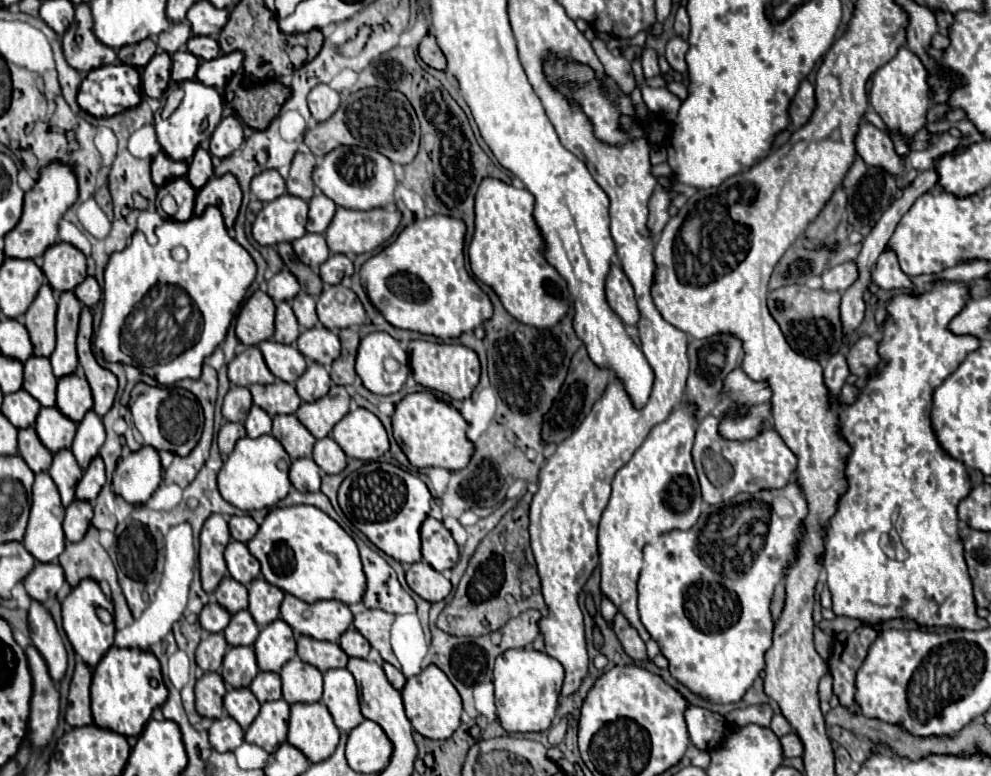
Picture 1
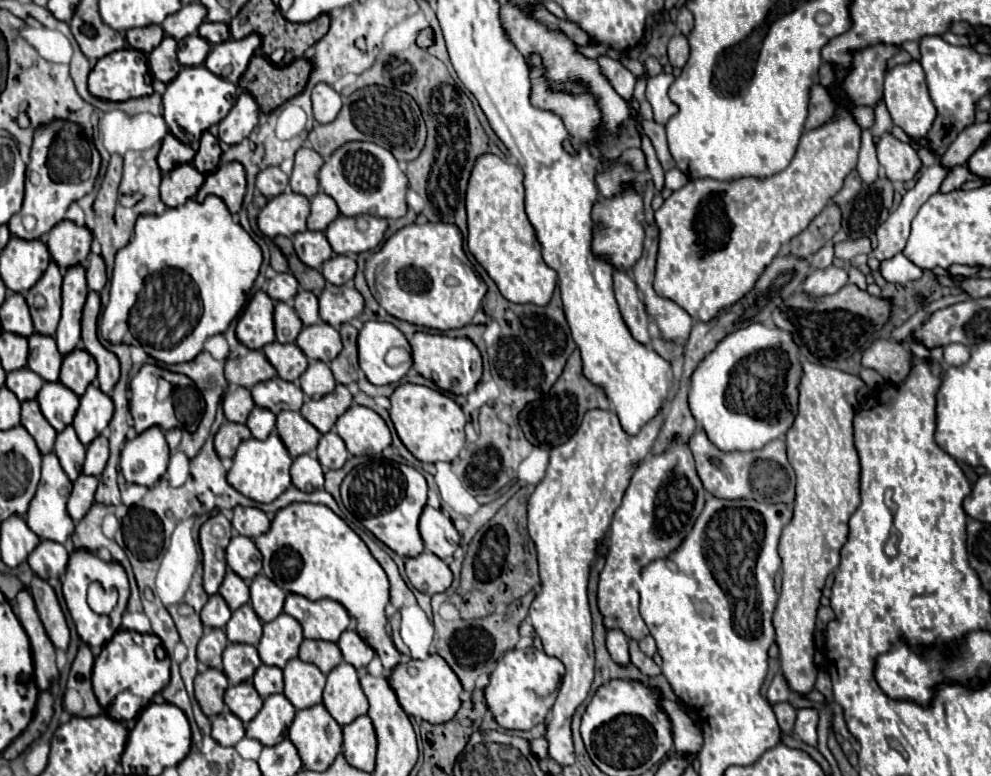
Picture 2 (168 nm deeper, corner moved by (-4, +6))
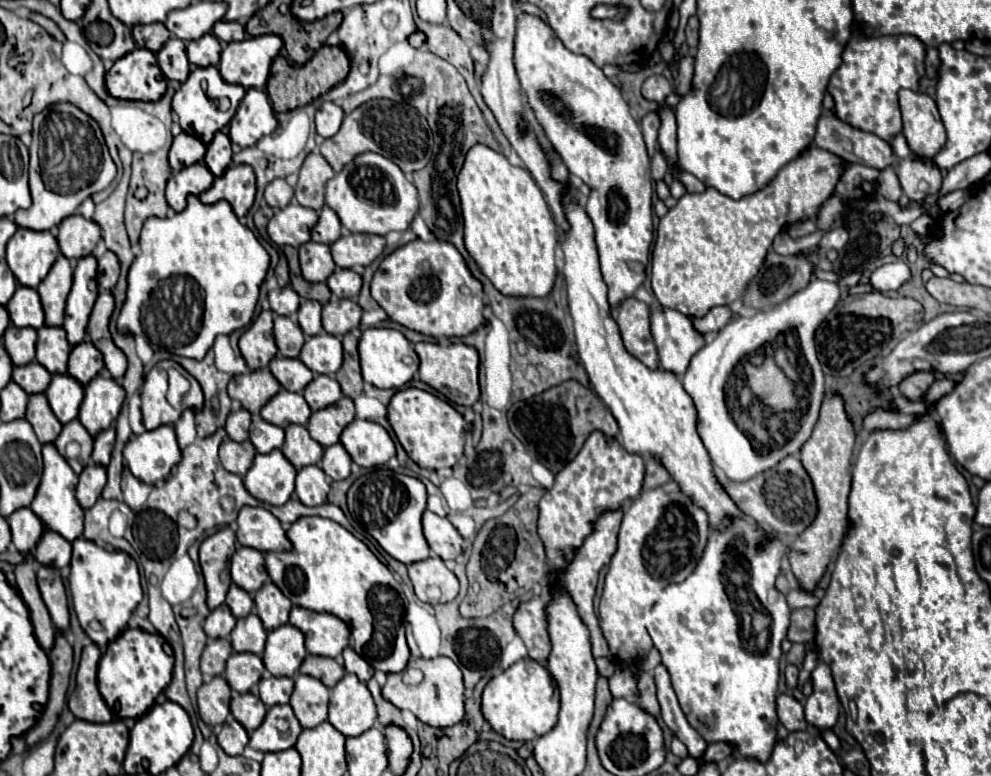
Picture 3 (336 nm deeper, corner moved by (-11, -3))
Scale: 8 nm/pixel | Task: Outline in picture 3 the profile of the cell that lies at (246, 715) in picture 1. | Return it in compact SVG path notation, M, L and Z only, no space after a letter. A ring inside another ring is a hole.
M233 692L231 714L251 734L263 722L267 714L267 706L261 702L261 698L257 698L255 692L247 692L247 694Z

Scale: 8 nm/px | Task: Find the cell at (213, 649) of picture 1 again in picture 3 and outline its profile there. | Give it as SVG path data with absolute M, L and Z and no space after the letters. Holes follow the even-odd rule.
M217 638L209 642L201 654L201 672L207 676L219 676L225 670L225 662L233 648L229 638Z

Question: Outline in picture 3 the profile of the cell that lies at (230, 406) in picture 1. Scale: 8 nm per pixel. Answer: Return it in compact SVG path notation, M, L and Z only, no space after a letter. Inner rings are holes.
M241 408L229 414L225 430L233 442L245 442L249 438L249 424L251 424L251 414Z

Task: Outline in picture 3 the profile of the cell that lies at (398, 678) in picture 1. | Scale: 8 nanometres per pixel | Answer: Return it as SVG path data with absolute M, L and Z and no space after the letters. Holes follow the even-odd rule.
M299 518L289 530L287 538L293 544L289 552L265 552L265 566L271 580L281 588L281 592L295 604L313 612L329 612L341 618L349 630L353 640L353 650L365 658L375 670L381 672L403 672L409 660L409 646L405 640L405 596L401 588L401 580L379 562L379 558L351 532L327 518Z

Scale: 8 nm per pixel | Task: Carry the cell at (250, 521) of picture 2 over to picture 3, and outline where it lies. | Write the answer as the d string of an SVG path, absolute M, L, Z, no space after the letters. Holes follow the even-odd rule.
M243 506L237 516L237 540L241 546L255 548L259 552L283 552L291 550L291 542L283 536L281 522L265 508Z

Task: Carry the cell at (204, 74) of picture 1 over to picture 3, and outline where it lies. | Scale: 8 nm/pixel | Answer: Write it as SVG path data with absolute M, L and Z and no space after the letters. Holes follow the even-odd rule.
M263 34L245 38L241 42L229 42L221 52L219 72L229 84L263 90L269 78L271 62L281 52L281 48L283 40L277 34Z

